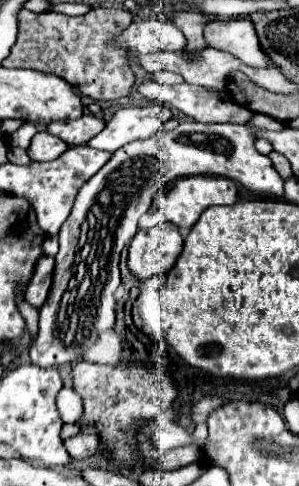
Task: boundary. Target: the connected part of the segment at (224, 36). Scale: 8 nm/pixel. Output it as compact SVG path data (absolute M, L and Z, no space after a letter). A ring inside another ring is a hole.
M245 18L211 20L205 26L205 42L211 48L231 52L241 62L255 68L267 68L273 64L269 54L261 48L253 22Z

